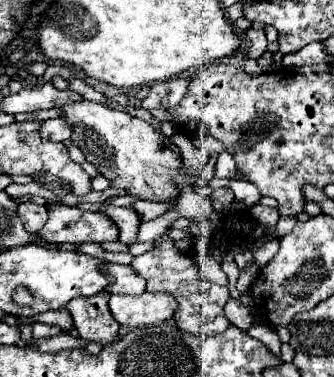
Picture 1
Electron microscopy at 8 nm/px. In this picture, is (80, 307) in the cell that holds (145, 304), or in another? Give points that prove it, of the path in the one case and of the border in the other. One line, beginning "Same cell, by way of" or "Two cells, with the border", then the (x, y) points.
Two cells, with the border (110, 295), (108, 301), (109, 310), (111, 311), (113, 318), (115, 318), (115, 320), (119, 322), (121, 326)

